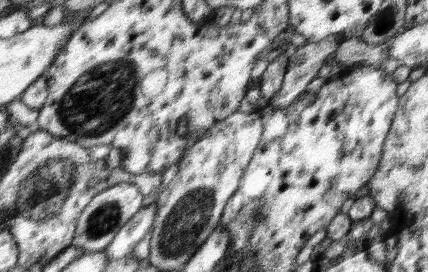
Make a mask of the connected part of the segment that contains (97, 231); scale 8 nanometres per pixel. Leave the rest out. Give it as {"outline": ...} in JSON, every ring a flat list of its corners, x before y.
{"outline":[[118,184,110,186,110,190,102,192,86,210,79,222,78,234,74,238,74,246,83,248,88,253,99,253,106,251,115,235,142,210,144,196,140,193,138,186,132,184]]}

